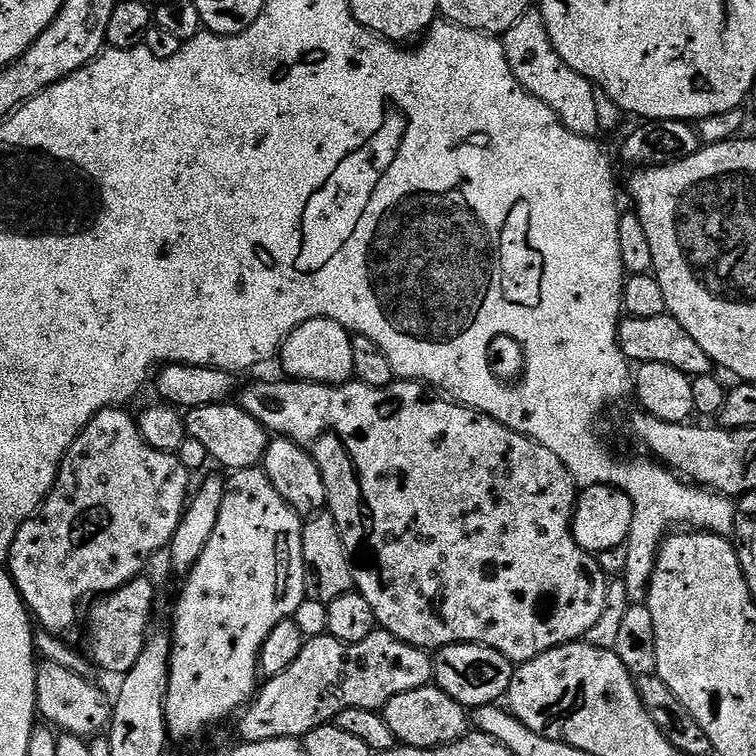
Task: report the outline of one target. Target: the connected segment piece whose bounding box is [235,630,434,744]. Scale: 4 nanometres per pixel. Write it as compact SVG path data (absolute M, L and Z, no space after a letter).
M383 630L372 632L370 638L362 638L362 642L353 644L338 642L338 638L329 635L313 636L305 639L302 654L298 654L298 659L283 674L278 674L278 678L264 680L259 685L255 697L248 701L235 721L236 732L245 744L294 740L310 734L310 730L318 726L333 723L344 710L382 710L386 702L394 698L394 694L406 694L406 690L429 687L434 680L432 662L433 657L425 649L410 646Z

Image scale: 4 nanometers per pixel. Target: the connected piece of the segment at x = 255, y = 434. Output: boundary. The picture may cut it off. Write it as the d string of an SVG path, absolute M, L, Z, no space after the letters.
M225 402L223 404L207 404L197 408L187 409L184 425L188 431L189 440L202 442L206 446L209 457L216 460L224 468L231 470L252 470L263 461L270 433L263 428L239 403Z

